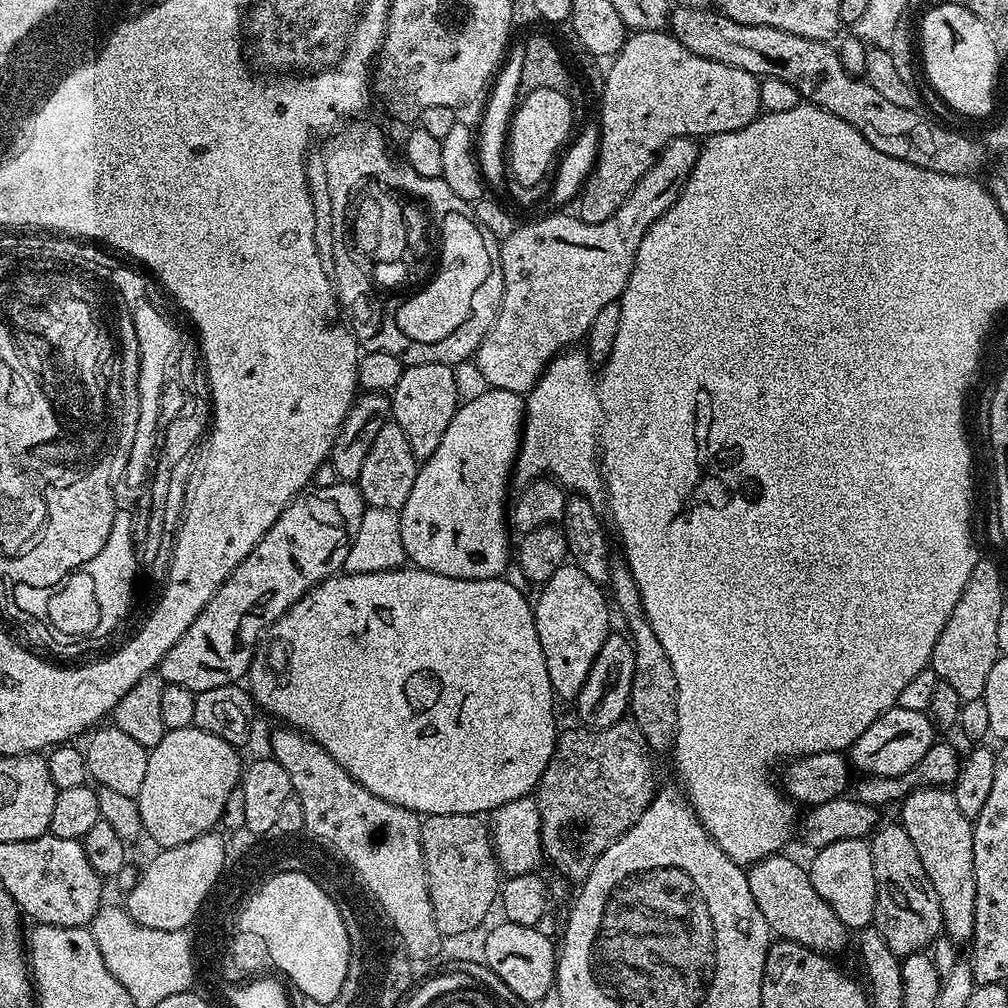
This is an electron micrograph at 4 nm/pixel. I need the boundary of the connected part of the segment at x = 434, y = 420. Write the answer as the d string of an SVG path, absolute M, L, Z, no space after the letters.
M451 364L407 365L402 378L398 378L398 386L390 393L391 419L410 438L410 450L414 450L417 461L430 458L438 450L438 442L442 442L442 434L446 434L446 426L450 426L450 418L454 418L461 403L462 395L456 389L456 376L452 372L455 371Z

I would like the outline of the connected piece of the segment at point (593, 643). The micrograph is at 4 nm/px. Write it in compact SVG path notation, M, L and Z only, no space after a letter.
M571 562L554 571L539 592L540 597L534 600L534 611L538 642L542 642L542 654L546 658L546 674L550 674L553 693L561 701L572 702L582 690L594 660L609 636L610 600L601 585L590 582L590 578Z

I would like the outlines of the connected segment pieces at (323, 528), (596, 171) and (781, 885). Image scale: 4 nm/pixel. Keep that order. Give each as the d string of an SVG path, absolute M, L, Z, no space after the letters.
M335 483L324 484L321 488L309 487L291 500L286 510L282 510L282 514L274 522L274 526L266 530L258 546L254 546L254 550L246 554L246 558L230 574L230 578L222 582L214 598L206 602L202 614L198 614L198 618L190 622L190 630L186 630L186 634L182 634L182 638L178 638L174 646L170 646L158 669L165 684L186 686L186 690L197 693L214 690L214 686L243 681L247 677L252 655L256 653L256 645L269 626L285 616L294 602L301 600L312 588L343 569L348 548L359 532L366 505L355 483Z
M668 30L633 31L624 41L622 50L611 57L609 64L612 65L608 72L606 68L603 91L598 99L600 137L596 165L578 195L578 215L587 224L606 222L606 218L610 218L614 210L618 210L618 206L626 202L636 183L648 173L650 166L656 163L660 151L672 140L683 136L707 138L723 132L737 132L762 112L758 98L758 77L746 70L738 70L738 66L710 62L710 58L702 58L694 54L694 50L686 50L686 46L682 46L682 42L678 42Z
M784 855L767 856L747 869L750 892L754 902L758 903L769 931L779 939L794 941L815 952L837 955L836 952L842 951L848 942L849 929L814 889L807 869Z

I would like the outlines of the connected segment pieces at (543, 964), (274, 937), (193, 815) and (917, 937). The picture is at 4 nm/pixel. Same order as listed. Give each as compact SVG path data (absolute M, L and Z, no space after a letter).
M500 922L497 928L488 928L486 938L486 958L483 963L488 965L514 994L525 1005L539 1005L542 998L546 998L548 992L553 991L556 983L556 958L557 945L546 933L540 932L539 927L518 926L507 922Z
M279 876L273 878L270 884L258 890L256 900L246 905L242 914L242 922L251 931L260 932L264 940L270 942L273 956L278 957L277 969L284 970L292 979L291 987L300 991L301 997L317 999L318 1002L328 1003L337 998L342 984L346 981L348 955L351 946L348 944L346 926L336 916L336 908L328 905L328 900L322 898L320 886L307 884L304 876Z
M195 726L173 732L165 731L162 742L151 748L146 762L146 779L142 781L138 803L144 832L156 843L157 849L182 846L182 842L190 842L211 832L221 823L226 798L230 798L242 779L242 763L236 752L239 751L222 738Z
M881 823L870 837L868 849L874 862L876 883L876 915L874 927L886 938L886 946L901 958L923 952L944 931L942 906L934 885L926 875L926 866L918 858L918 850L903 824Z

